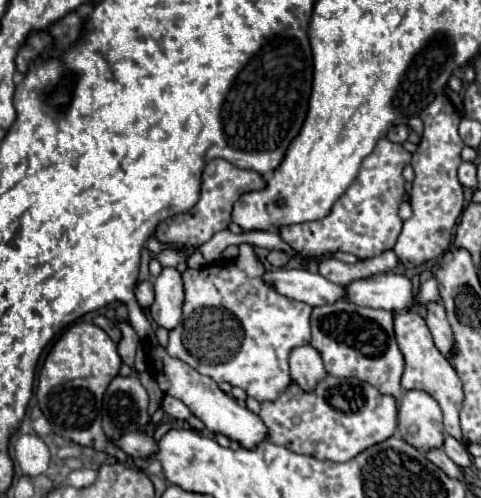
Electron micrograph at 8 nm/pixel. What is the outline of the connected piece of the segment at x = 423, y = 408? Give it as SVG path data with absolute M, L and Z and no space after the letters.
M406 391L400 399L398 431L422 453L432 447L442 447L442 411L436 399L426 395L426 391Z

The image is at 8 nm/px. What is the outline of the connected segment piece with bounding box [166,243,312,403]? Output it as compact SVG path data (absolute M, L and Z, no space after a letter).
M242 245L244 249L244 267L236 261L218 261L212 265L206 265L199 269L188 268L182 273L185 290L183 304L183 320L174 331L170 331L168 341L168 355L182 359L190 367L194 367L198 373L212 377L216 383L228 381L234 387L244 389L250 397L254 397L258 403L262 401L274 401L288 385L290 385L290 373L288 373L288 353L296 345L304 345L310 341L310 311L312 307L306 303L292 301L284 295L278 295L274 289L264 285L262 271L264 265L258 261L256 253L250 245Z

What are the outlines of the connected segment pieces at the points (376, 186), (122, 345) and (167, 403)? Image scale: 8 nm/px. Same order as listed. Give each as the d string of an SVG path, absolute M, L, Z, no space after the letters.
M386 137L378 139L374 151L364 159L362 169L356 177L356 181L348 187L348 191L334 203L332 211L320 219L320 221L310 221L310 223L296 223L296 225L284 225L280 227L280 237L298 251L300 257L322 257L324 253L332 253L332 251L348 251L354 253L360 259L370 259L386 249L392 249L400 231L402 231L402 221L398 217L398 207L402 201L402 193L404 193L404 177L402 177L402 169L404 165L410 163L410 153L404 151L404 147L400 143L390 143Z
M118 321L118 329L122 331L122 339L120 339L120 343L118 343L118 353L120 353L122 361L132 367L132 363L134 363L134 353L136 353L136 347L138 347L138 343L140 343L140 337L138 337L136 331L132 329L132 325L126 323L126 321Z
M164 395L164 399L162 399L162 409L166 411L166 415L170 415L172 419L180 419L180 421L186 421L192 413L190 413L190 409L180 401L180 399L176 399L176 397L172 397L172 395Z

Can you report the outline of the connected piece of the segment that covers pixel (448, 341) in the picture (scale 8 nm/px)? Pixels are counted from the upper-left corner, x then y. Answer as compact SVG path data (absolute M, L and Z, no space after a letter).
M430 303L430 307L426 307L426 323L428 323L430 331L432 331L436 347L446 357L450 357L454 339L452 339L452 329L450 329L450 325L446 321L446 313L444 313L442 303Z

